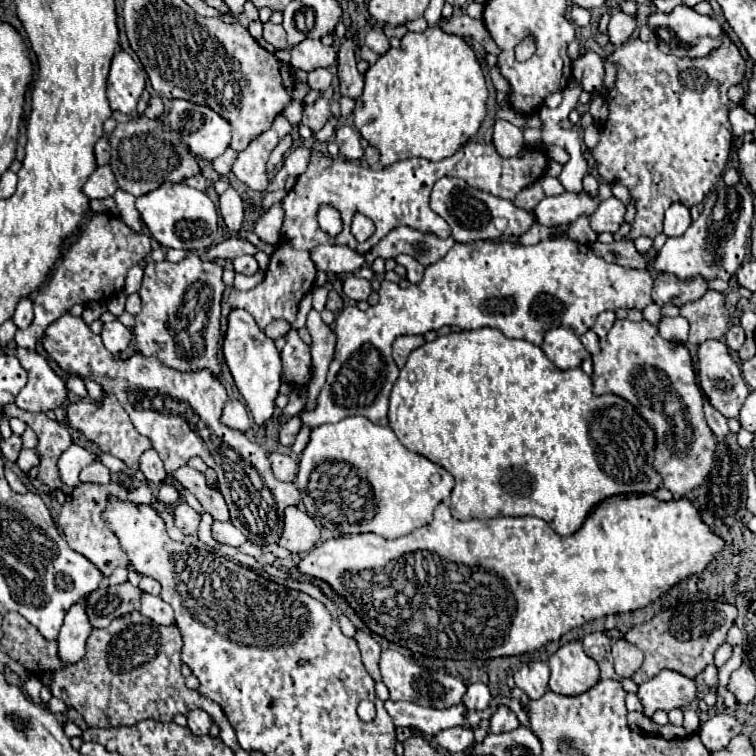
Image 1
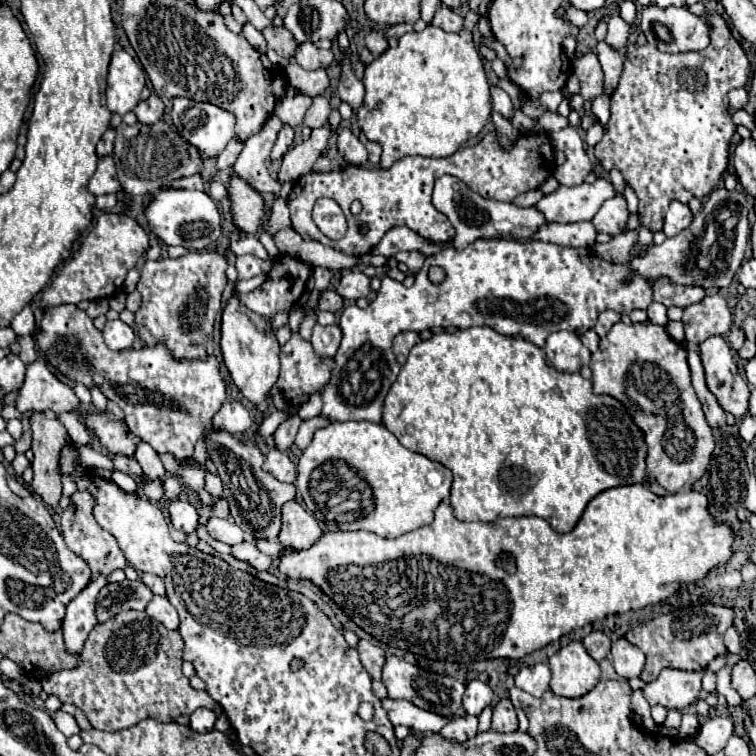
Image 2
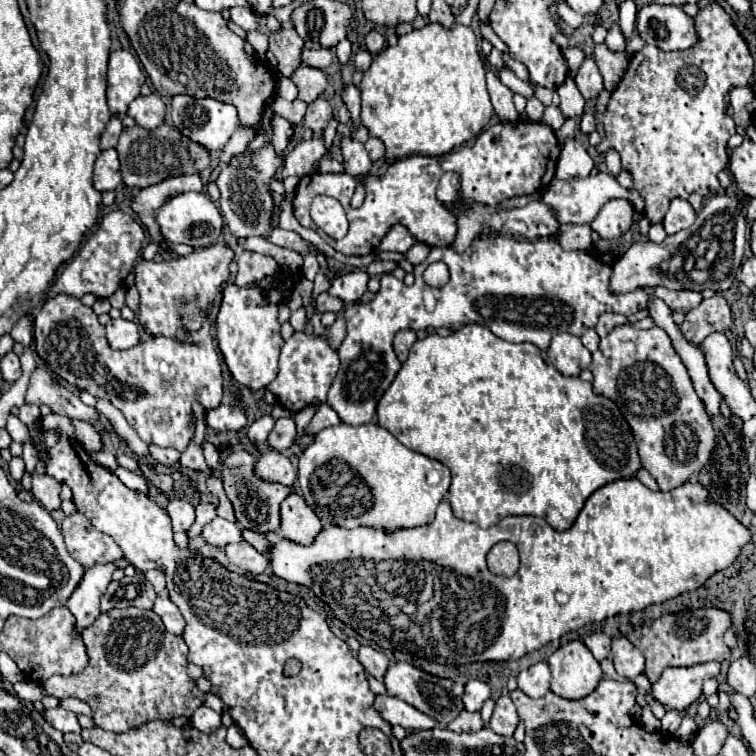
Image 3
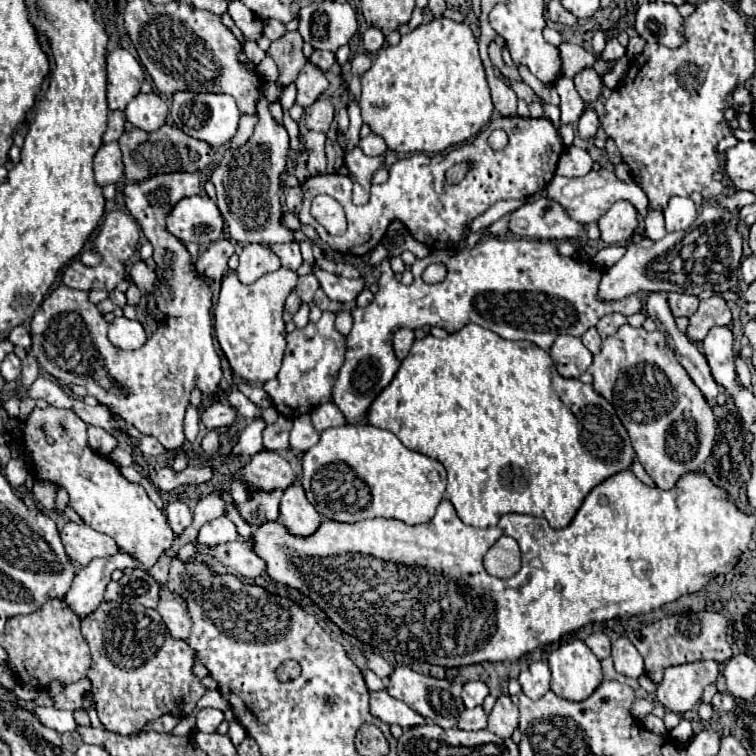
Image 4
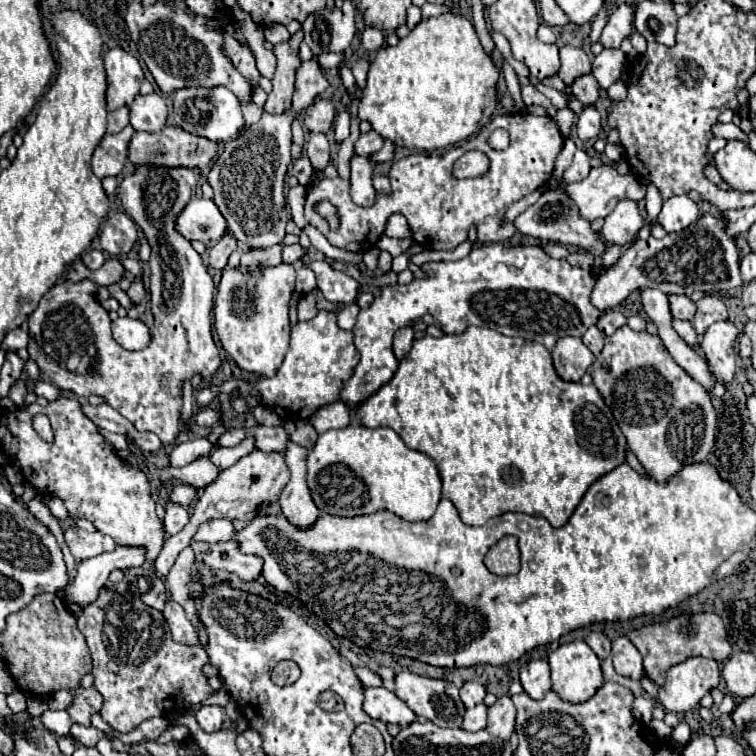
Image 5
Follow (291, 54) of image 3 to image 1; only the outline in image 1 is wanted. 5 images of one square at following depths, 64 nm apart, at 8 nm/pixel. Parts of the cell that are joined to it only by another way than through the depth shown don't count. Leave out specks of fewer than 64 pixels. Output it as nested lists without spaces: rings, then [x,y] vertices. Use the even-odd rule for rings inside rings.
[[[266,22],[262,36],[264,36],[264,40],[266,40],[268,44],[272,44],[272,46],[278,48],[278,50],[284,50],[284,48],[288,46],[288,42],[286,42],[286,32],[284,32],[282,26],[274,26],[274,24]]]

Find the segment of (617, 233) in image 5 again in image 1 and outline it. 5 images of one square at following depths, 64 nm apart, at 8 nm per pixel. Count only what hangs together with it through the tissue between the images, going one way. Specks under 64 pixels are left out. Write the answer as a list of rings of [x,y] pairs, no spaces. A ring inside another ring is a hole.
[[[608,198],[604,200],[598,210],[590,216],[590,226],[594,232],[610,232],[616,234],[618,228],[624,222],[624,214],[626,214],[626,206],[624,202],[620,202],[618,198]]]

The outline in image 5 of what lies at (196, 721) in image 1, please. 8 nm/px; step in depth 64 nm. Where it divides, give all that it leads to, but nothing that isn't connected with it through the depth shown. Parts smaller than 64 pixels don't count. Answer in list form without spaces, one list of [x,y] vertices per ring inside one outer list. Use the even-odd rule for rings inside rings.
[[[202,704],[196,710],[196,720],[200,724],[200,728],[208,734],[222,730],[222,724],[228,720],[226,708],[218,706],[218,704]]]

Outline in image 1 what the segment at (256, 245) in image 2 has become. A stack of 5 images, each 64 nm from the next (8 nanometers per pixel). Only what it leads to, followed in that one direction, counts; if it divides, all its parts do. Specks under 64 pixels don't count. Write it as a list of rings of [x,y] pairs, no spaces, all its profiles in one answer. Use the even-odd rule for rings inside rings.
[[[228,238],[228,240],[212,246],[204,254],[200,254],[200,258],[204,258],[204,260],[234,260],[244,254],[254,256],[256,252],[258,252],[258,248],[252,242],[248,242],[244,238]]]

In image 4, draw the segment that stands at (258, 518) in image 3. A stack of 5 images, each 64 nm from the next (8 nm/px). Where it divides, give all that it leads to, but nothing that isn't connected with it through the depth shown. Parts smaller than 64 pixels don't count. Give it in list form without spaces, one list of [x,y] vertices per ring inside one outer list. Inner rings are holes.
[[[232,482],[230,484],[230,496],[238,504],[240,516],[252,526],[260,526],[264,522],[278,520],[278,504],[282,498],[282,490],[274,490],[268,494],[256,492],[252,496],[248,496],[240,482]]]

